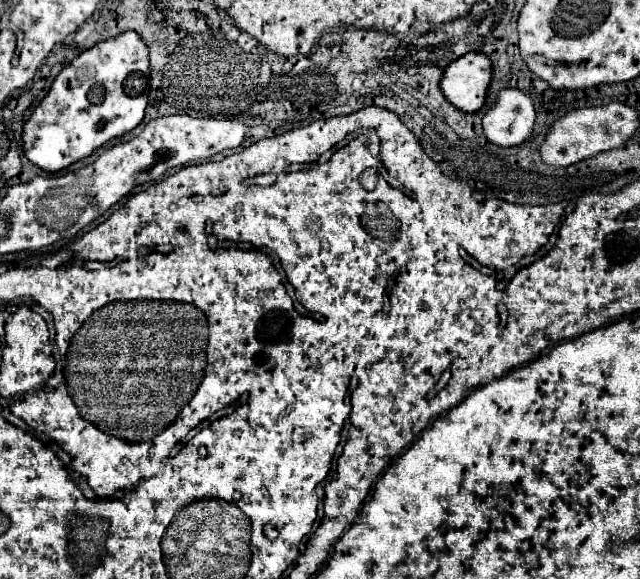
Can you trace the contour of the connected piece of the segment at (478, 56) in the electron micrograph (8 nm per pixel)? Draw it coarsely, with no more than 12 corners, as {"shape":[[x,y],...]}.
{"shape":[[482,53],[452,61],[440,89],[456,109],[484,105],[492,63]]}

